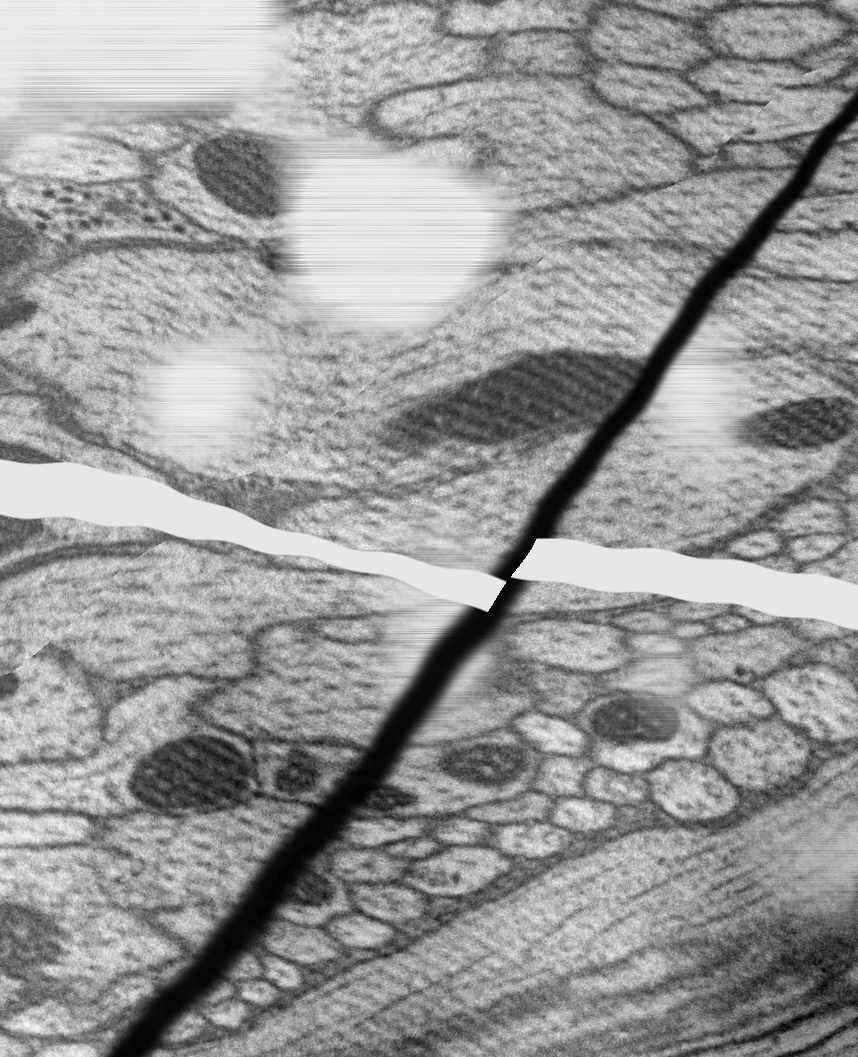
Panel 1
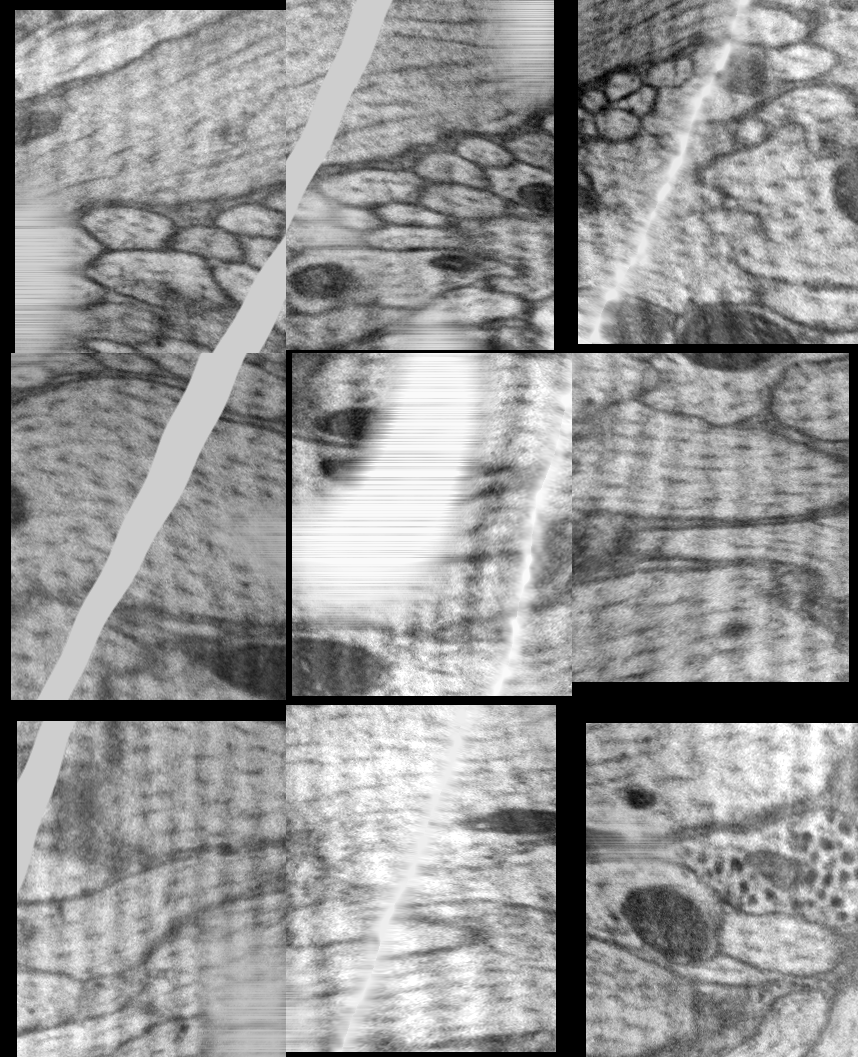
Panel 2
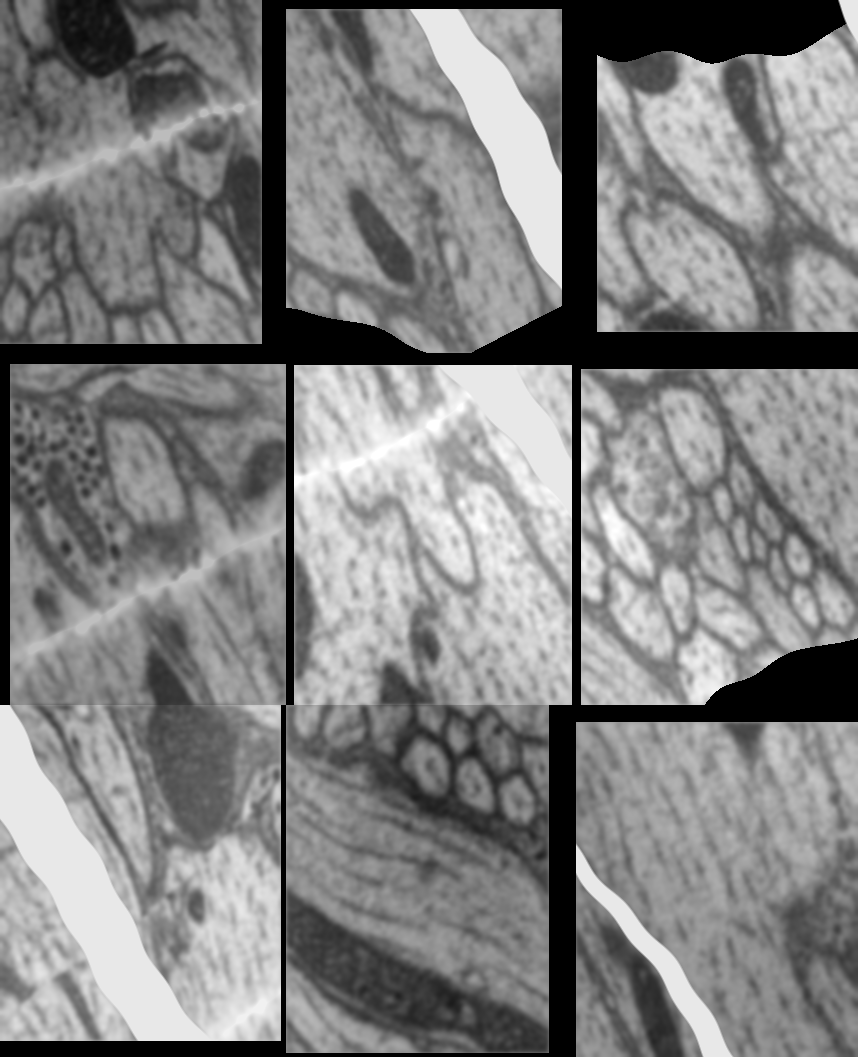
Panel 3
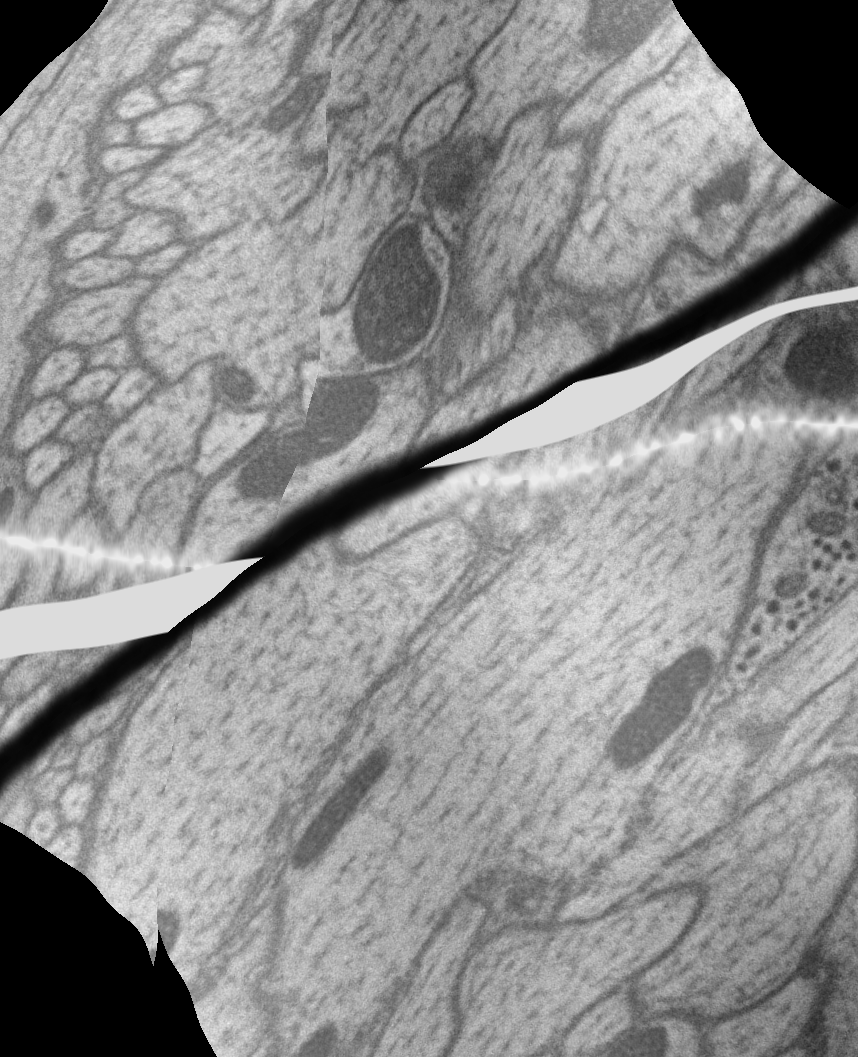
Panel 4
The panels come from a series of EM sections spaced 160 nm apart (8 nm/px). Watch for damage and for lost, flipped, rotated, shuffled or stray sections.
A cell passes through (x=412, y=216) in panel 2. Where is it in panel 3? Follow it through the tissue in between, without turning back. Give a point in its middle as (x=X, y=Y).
(x=122, y=325)

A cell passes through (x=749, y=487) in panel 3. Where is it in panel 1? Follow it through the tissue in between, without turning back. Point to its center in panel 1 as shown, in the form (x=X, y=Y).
(x=641, y=622)

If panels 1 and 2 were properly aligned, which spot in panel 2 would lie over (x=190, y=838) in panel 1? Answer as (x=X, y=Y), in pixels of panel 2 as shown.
(x=739, y=287)

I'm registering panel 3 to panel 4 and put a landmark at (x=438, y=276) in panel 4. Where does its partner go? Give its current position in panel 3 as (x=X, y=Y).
(x=184, y=75)

